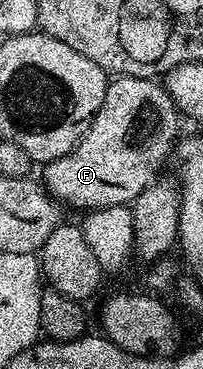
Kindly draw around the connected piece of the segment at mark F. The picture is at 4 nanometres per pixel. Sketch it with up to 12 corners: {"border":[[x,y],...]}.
{"border":[[155,79],[107,84],[91,127],[42,168],[52,199],[130,205],[180,138]]}

